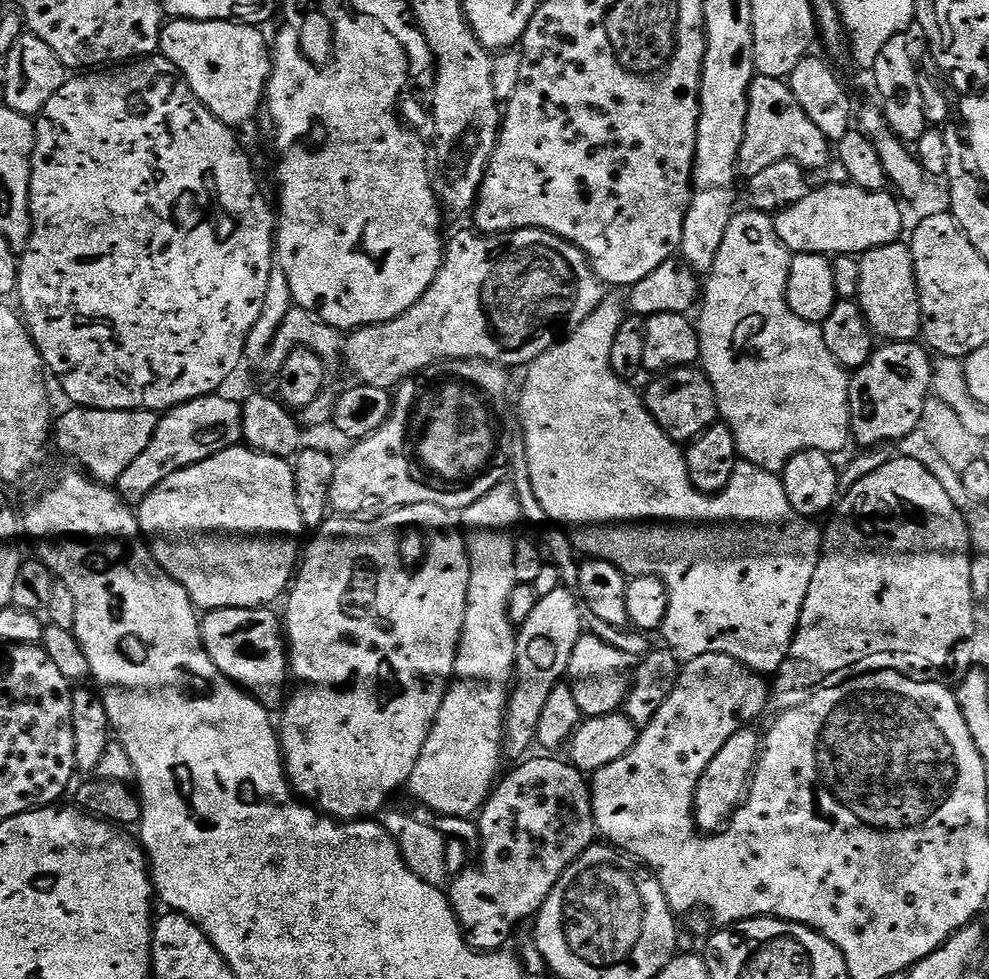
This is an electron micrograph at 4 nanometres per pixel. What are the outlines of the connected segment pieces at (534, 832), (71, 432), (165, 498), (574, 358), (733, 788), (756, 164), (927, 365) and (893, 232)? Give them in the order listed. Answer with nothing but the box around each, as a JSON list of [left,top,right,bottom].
[[446,755,598,952],[54,407,160,485],[138,446,306,610],[520,295,822,674],[692,726,762,833],[739,75,830,177],[848,340,933,448],[775,182,904,258]]

